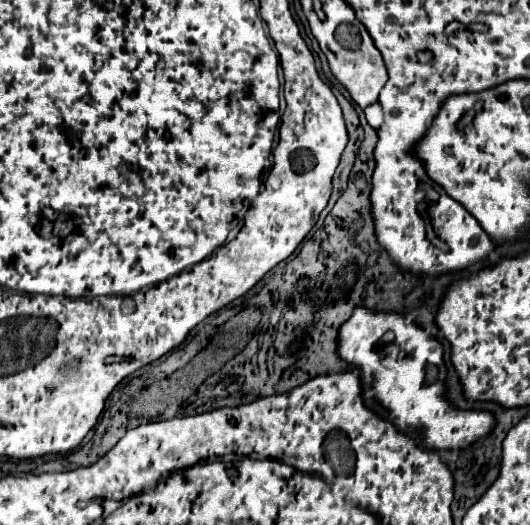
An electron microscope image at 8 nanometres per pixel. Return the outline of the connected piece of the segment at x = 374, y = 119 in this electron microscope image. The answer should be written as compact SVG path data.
M377 102L365 108L365 116L367 116L367 122L369 122L371 128L375 128L375 130L381 128L381 124L383 124L383 110L381 110L381 106Z

